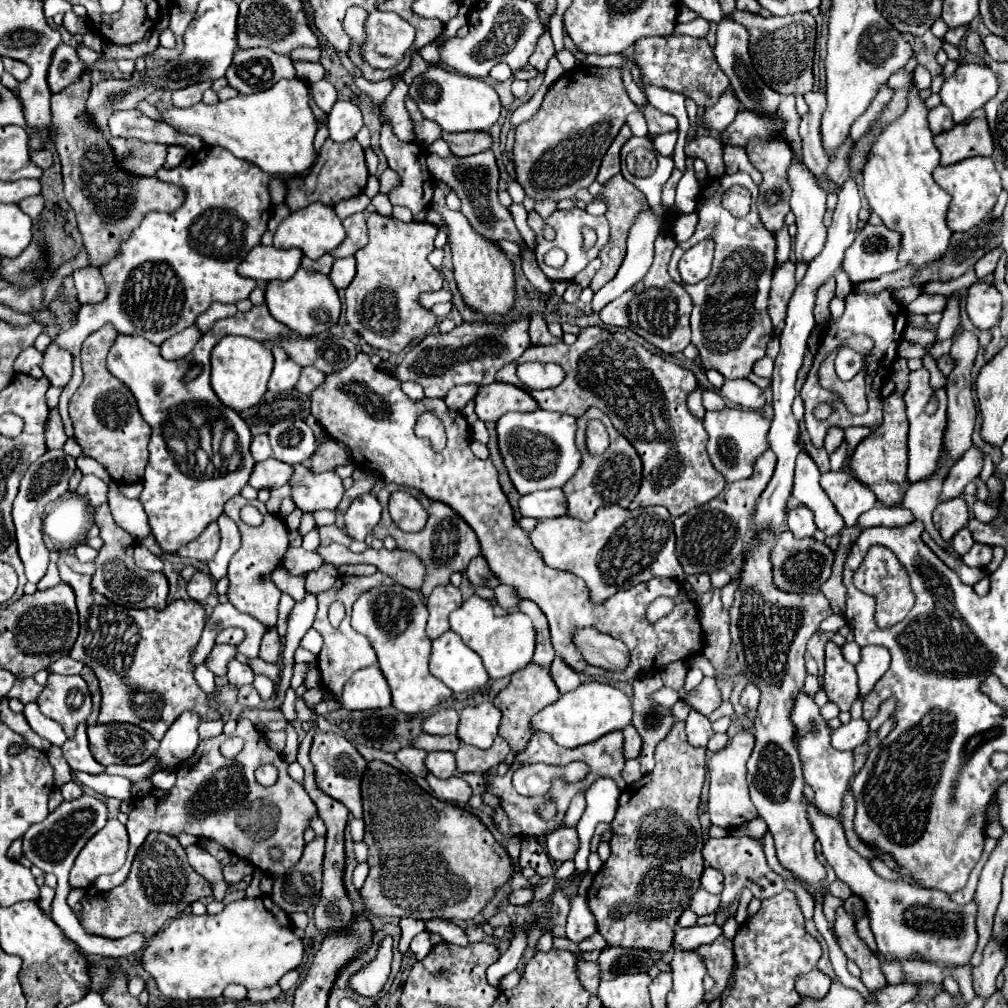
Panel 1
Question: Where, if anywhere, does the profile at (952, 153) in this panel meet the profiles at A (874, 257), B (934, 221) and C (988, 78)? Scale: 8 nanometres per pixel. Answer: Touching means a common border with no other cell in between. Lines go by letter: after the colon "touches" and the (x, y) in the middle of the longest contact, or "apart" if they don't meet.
A: apart
B: touches (938, 150)
C: touches (969, 117)

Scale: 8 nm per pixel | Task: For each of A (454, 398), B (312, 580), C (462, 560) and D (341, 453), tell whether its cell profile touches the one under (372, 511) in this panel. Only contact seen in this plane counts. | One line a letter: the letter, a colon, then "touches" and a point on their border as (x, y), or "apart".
A: apart
B: apart
C: touches (380, 514)
D: apart

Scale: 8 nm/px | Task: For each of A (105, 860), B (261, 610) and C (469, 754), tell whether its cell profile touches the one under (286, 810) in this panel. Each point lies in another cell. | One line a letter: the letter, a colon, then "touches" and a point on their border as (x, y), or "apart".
A: touches (124, 862)
B: apart
C: apart

